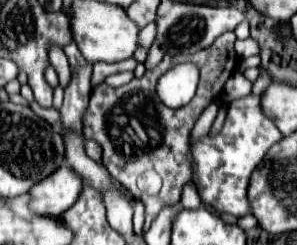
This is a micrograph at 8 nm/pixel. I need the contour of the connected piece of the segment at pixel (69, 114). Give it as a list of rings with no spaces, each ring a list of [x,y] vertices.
[[[70,41],[68,45],[64,45],[64,53],[70,61],[70,69],[72,69],[72,79],[64,91],[64,105],[60,109],[62,115],[62,125],[66,129],[74,129],[80,131],[80,117],[88,105],[88,97],[90,97],[90,75],[92,75],[92,65],[90,61],[86,61],[76,45],[76,41]]]

